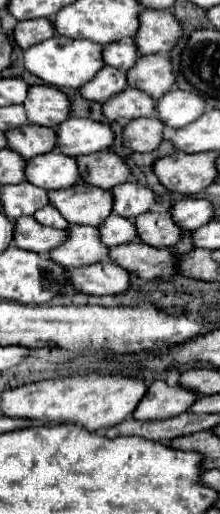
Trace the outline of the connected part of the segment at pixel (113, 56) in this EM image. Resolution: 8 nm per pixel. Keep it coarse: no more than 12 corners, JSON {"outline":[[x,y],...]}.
{"outline":[[130,40],[108,44],[106,64],[124,72],[140,58]]}

